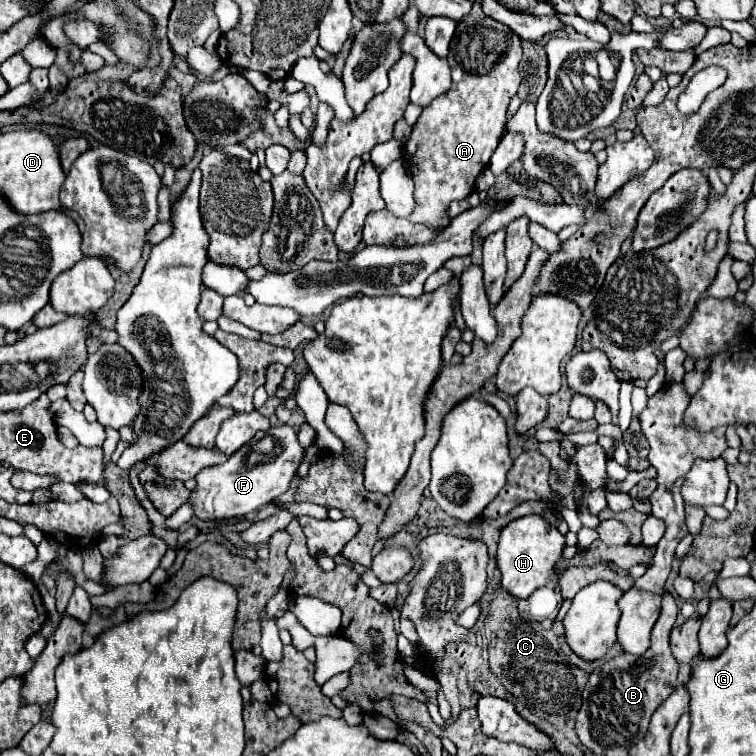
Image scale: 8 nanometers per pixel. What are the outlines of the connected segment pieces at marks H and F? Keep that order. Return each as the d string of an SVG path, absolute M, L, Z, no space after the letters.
M524 515L514 519L500 531L500 543L496 553L498 569L502 571L502 587L516 599L528 599L532 591L554 581L556 561L562 557L564 535L550 525L542 515Z
M278 425L268 431L258 431L254 439L230 455L226 463L206 467L196 475L196 487L188 497L194 507L194 517L202 521L216 521L258 511L262 505L288 491L290 479L294 477L302 455L304 449L292 427Z

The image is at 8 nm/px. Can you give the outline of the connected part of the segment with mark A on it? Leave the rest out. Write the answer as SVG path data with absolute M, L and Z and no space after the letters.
M474 3L470 17L472 25L462 21L450 43L450 91L424 107L412 129L410 141L406 143L406 161L412 171L416 201L416 207L408 219L430 229L438 229L450 221L450 201L466 199L474 191L476 177L488 165L494 149L498 147L498 139L506 121L506 109L510 99L516 95L520 81L520 37L510 33L506 25L486 17L478 3Z

